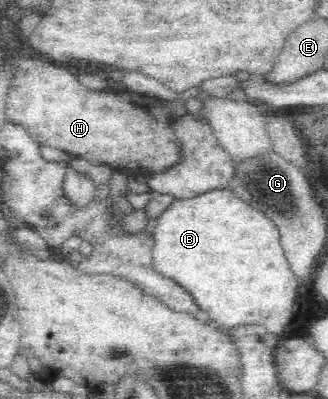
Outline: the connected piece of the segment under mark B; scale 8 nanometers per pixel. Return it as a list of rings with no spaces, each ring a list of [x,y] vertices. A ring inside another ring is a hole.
[[[231,189],[228,190],[211,190],[207,193],[191,199],[176,199],[157,219],[157,226],[153,230],[154,233],[154,248],[153,248],[153,266],[156,268],[155,272],[160,272],[162,276],[168,276],[172,280],[176,280],[180,286],[184,286],[192,296],[194,301],[200,304],[202,310],[208,312],[208,316],[212,320],[216,320],[220,327],[224,330],[239,328],[249,328],[250,324],[258,324],[258,326],[266,327],[266,331],[280,334],[284,330],[284,326],[290,322],[290,312],[292,312],[292,306],[296,302],[296,290],[298,290],[298,282],[301,282],[294,276],[294,272],[290,270],[288,262],[286,262],[286,256],[284,256],[284,250],[280,246],[280,234],[278,234],[278,228],[274,226],[274,222],[270,218],[266,218],[262,212],[254,210],[252,206],[248,206],[246,202],[242,202],[240,198],[236,198],[235,194],[232,194]]]

